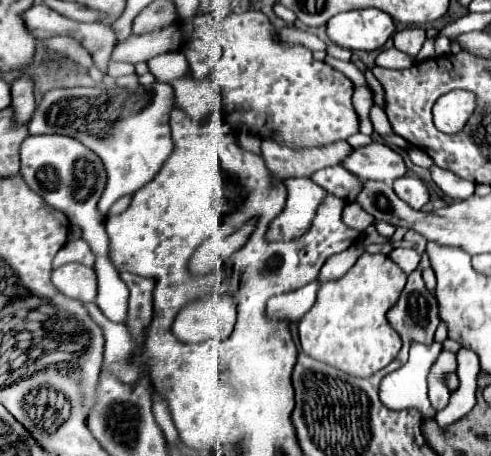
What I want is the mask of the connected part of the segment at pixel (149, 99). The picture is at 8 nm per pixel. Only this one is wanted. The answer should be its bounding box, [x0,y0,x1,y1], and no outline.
[27,83,175,215]

